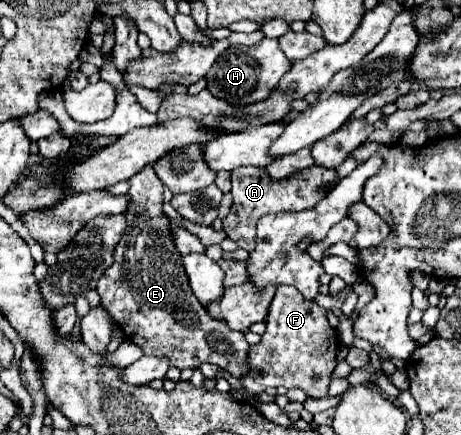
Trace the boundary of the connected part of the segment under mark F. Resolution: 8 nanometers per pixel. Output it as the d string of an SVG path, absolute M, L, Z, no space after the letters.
M279 286L269 306L267 330L261 342L249 350L249 366L255 372L249 372L241 382L253 394L285 386L301 388L311 398L327 398L339 348L341 340L327 320L327 310L303 298L293 286Z

